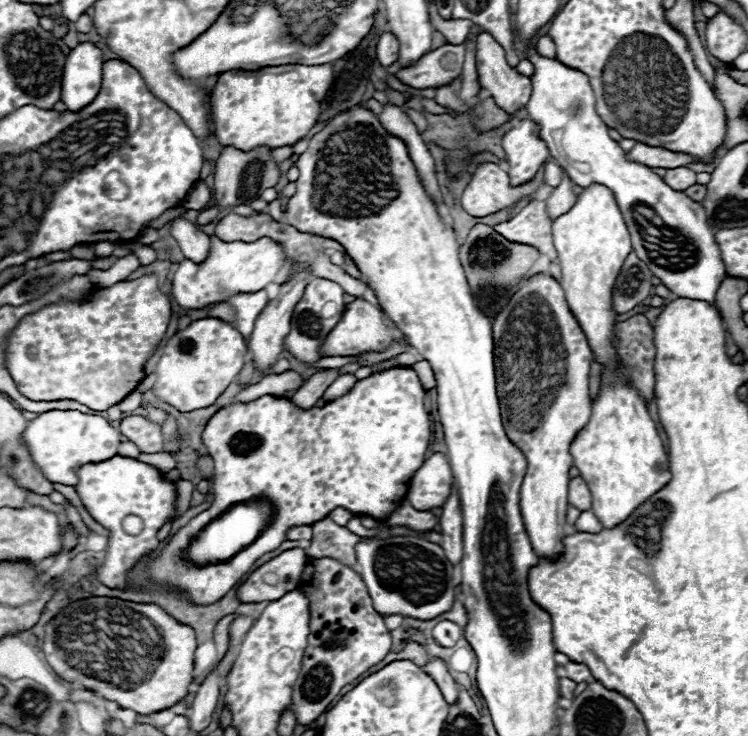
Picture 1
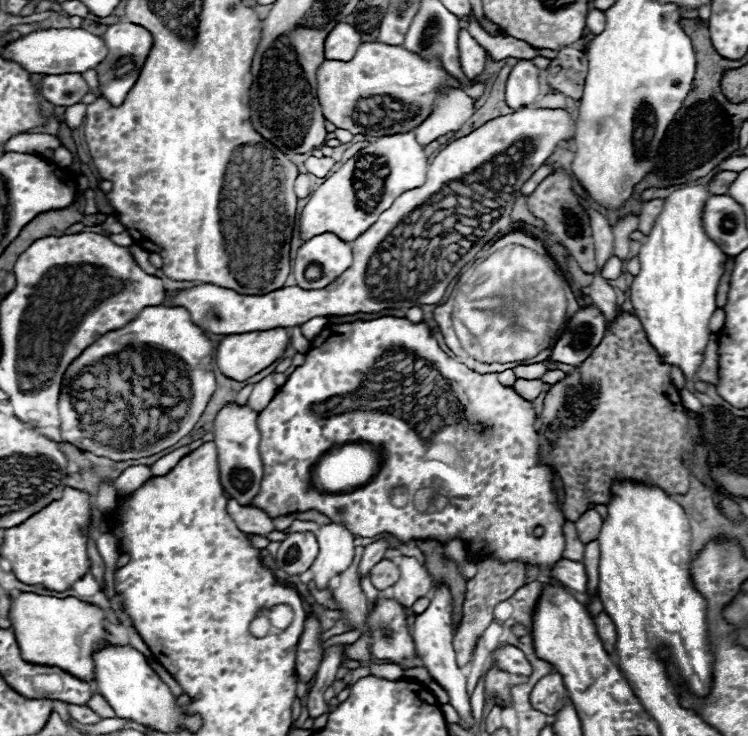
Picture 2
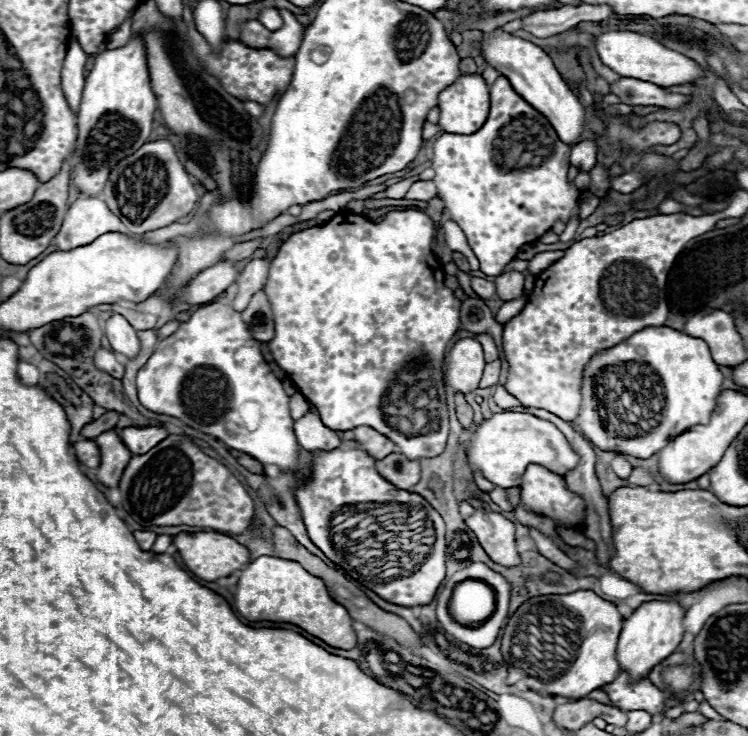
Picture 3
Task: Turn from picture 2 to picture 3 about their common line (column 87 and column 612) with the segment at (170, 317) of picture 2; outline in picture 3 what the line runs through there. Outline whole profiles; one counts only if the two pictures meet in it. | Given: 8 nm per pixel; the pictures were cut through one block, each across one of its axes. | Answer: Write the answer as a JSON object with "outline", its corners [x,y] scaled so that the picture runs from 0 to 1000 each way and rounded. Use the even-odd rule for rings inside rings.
{"outline":[[[893,443],[861,446],[845,454],[824,473],[816,473],[813,478],[799,478],[789,489],[781,516],[781,592],[794,606],[810,614],[826,614],[848,622],[869,622],[890,606],[890,598],[909,592],[909,587],[917,587],[930,576],[947,576],[957,554],[957,541],[965,533],[965,519],[968,511],[960,495],[952,489],[941,462],[925,459]],[[824,497],[832,500],[829,508],[824,508]],[[885,541],[888,541],[888,554],[885,554]],[[842,560],[853,568],[845,571],[850,582],[848,592],[842,592],[842,579],[845,579]]]}

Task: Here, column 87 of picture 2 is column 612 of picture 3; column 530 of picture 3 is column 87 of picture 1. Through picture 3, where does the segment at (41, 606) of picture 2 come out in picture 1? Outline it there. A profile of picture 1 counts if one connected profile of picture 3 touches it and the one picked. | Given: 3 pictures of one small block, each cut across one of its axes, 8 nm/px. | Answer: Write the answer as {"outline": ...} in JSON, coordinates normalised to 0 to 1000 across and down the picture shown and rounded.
{"outline":[[[128,810],[112,813],[83,826],[59,851],[56,886],[64,905],[88,927],[107,927],[115,938],[155,954],[160,962],[174,962],[184,970],[203,970],[241,954],[251,943],[259,910],[262,867],[259,856],[233,842],[209,821],[184,821],[160,813]]]}

